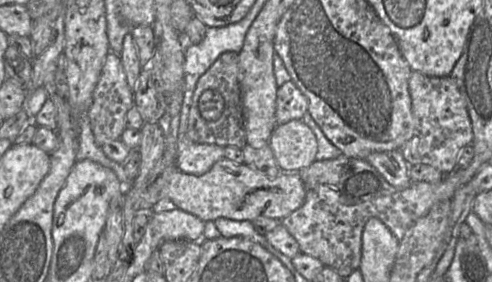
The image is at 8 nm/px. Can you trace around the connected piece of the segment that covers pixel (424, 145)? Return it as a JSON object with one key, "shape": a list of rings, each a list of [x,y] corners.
{"shape":[[[413,71],[409,79],[409,92],[416,127],[413,136],[400,149],[403,157],[410,166],[427,164],[445,175],[453,172],[458,168],[459,151],[473,141],[466,103],[455,80],[450,75],[437,77]]]}

